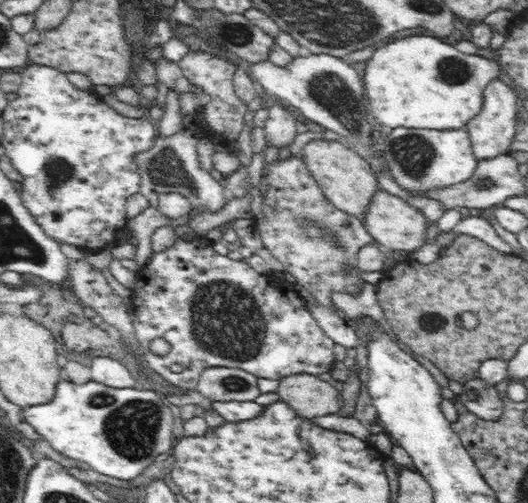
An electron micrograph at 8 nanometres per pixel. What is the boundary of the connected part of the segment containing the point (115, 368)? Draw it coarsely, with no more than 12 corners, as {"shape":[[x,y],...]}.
{"shape":[[105,356],[89,362],[92,381],[134,388],[129,366]]}

